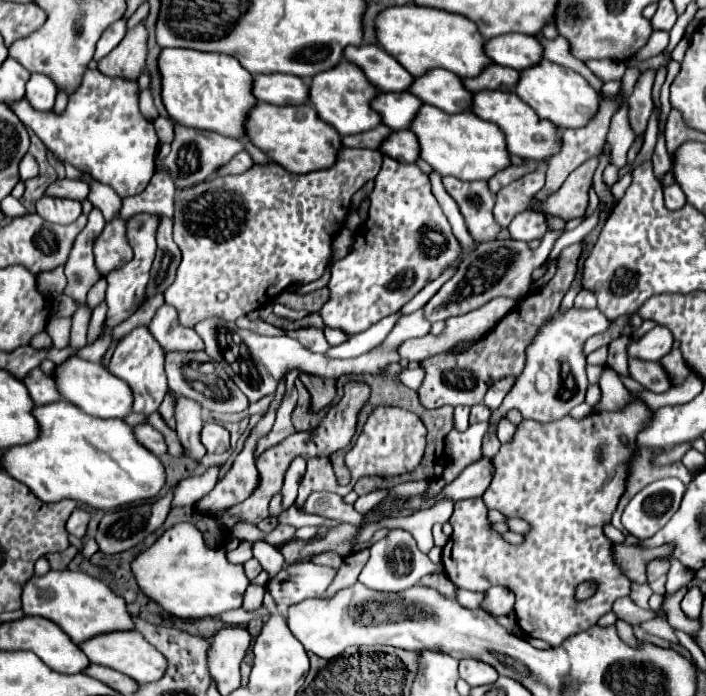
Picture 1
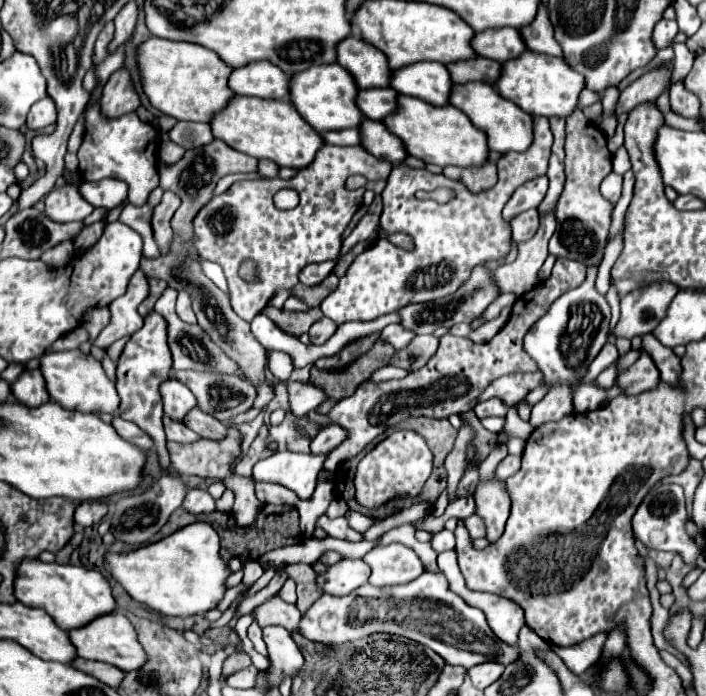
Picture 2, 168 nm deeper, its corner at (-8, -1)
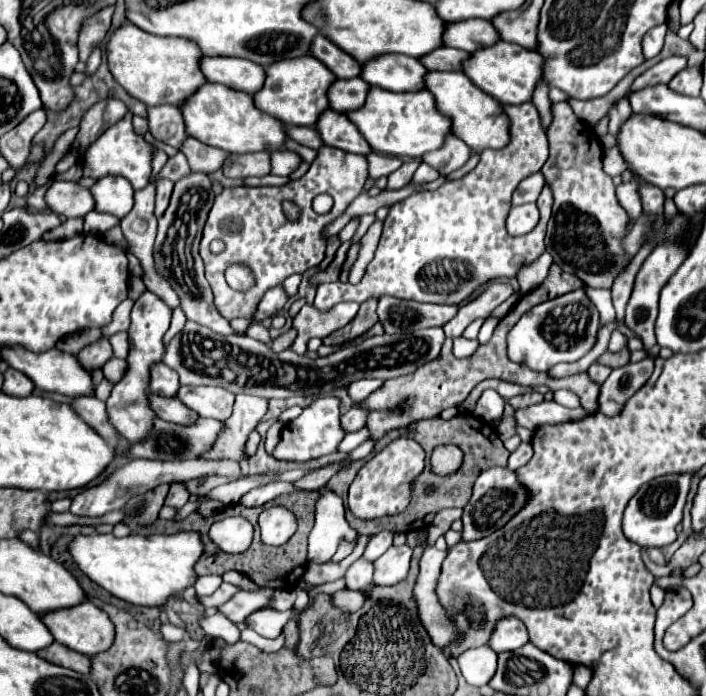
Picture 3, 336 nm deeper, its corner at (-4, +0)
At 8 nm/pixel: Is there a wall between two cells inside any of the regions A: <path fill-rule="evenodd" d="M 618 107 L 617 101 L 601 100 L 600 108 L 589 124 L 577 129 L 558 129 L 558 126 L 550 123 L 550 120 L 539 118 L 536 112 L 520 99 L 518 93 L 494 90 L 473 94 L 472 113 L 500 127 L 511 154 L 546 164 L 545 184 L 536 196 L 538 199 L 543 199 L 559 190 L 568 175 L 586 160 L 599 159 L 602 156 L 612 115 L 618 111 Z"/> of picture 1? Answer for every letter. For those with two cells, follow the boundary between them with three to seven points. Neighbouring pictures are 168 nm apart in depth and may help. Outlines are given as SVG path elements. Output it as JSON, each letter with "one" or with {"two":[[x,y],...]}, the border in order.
{"A":{"two":[[561,129],[561,148],[546,163]]}}

